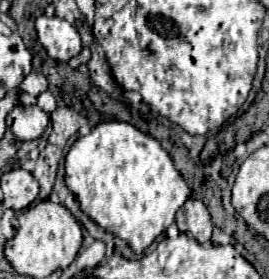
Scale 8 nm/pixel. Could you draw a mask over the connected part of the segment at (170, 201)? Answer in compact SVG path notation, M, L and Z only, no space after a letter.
M121 121L101 123L71 145L65 157L65 185L91 221L123 239L137 255L175 221L177 209L189 199L185 179L159 141Z

